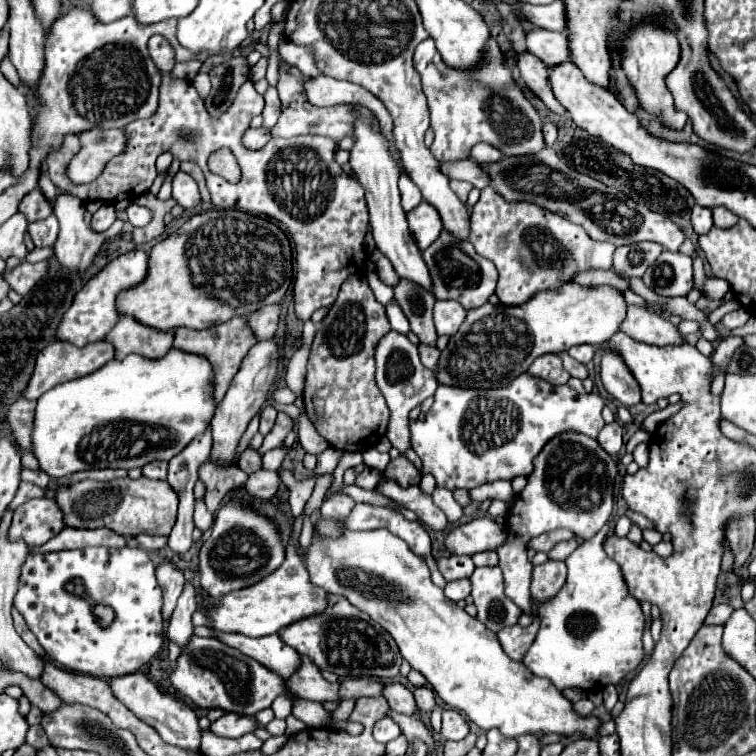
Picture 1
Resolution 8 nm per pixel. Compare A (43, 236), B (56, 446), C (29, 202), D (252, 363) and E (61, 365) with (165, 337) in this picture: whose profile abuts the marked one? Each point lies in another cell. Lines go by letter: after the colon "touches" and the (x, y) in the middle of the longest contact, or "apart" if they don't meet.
A: apart
B: touches (143, 356)
C: apart
D: apart
E: touches (113, 347)

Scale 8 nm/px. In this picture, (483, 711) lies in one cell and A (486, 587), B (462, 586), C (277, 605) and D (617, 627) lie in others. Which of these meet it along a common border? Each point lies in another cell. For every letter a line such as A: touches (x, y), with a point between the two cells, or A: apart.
A: touches (484, 625)
B: touches (446, 596)
C: touches (311, 582)
D: touches (541, 677)

